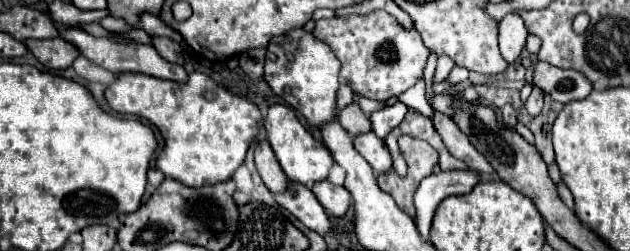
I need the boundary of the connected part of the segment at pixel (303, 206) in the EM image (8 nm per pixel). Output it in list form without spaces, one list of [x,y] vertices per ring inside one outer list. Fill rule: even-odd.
[[[289,182],[285,192],[275,194],[275,200],[281,208],[289,210],[307,228],[311,228],[319,234],[325,234],[331,228],[331,222],[327,220],[327,214],[323,210],[323,206],[315,198],[315,194],[309,188],[305,188],[303,184]]]

